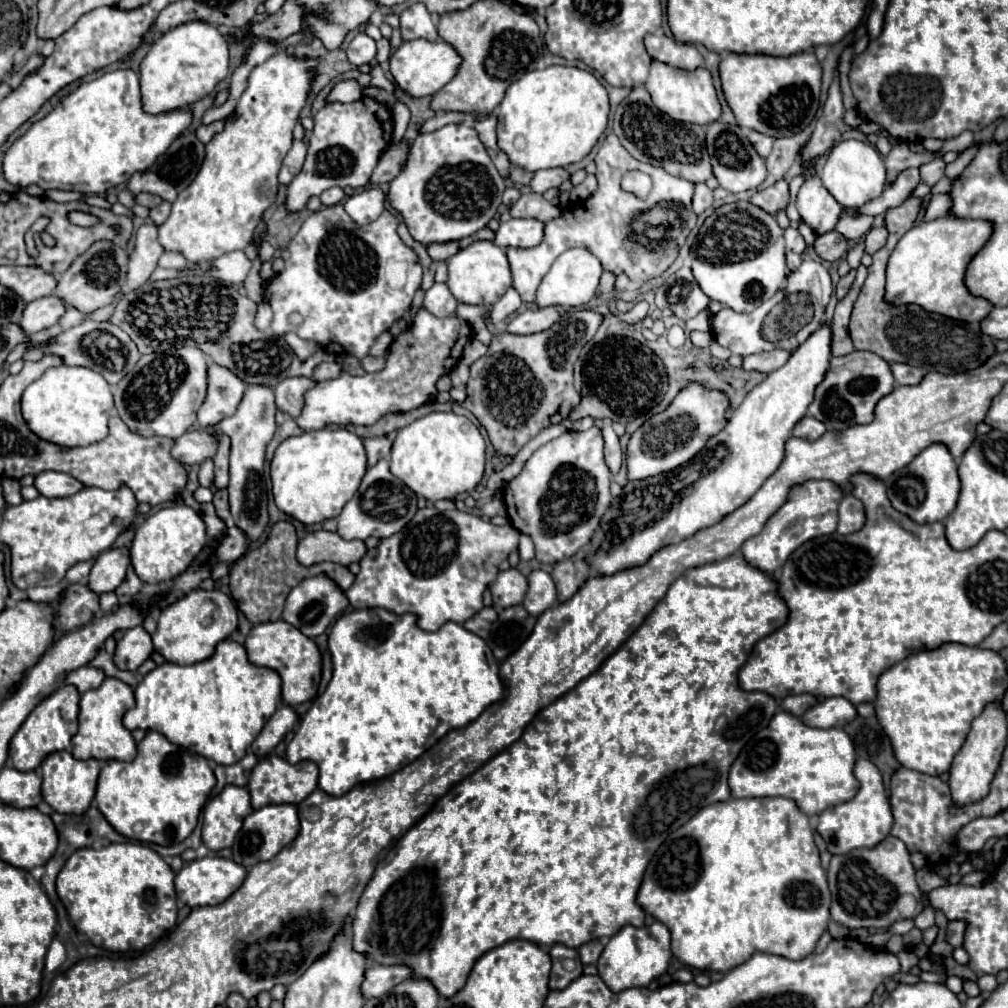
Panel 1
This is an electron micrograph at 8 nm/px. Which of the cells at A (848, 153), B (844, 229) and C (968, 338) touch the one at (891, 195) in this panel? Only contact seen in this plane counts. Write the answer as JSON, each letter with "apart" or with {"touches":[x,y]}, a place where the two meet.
{"A":{"touches":[872,198]},"B":{"touches":[864,214]},"C":{"touches":[897,206]}}

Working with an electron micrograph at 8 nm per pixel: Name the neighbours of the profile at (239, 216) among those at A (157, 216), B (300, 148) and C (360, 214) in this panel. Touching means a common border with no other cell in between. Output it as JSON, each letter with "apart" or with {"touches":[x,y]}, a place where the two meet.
{"A":{"touches":[167,217]},"B":{"touches":[281,164]},"C":"apart"}

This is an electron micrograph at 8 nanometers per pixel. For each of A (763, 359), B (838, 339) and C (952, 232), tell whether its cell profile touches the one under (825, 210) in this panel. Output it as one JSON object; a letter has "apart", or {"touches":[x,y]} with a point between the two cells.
{"A":"apart","B":"apart","C":"apart"}

